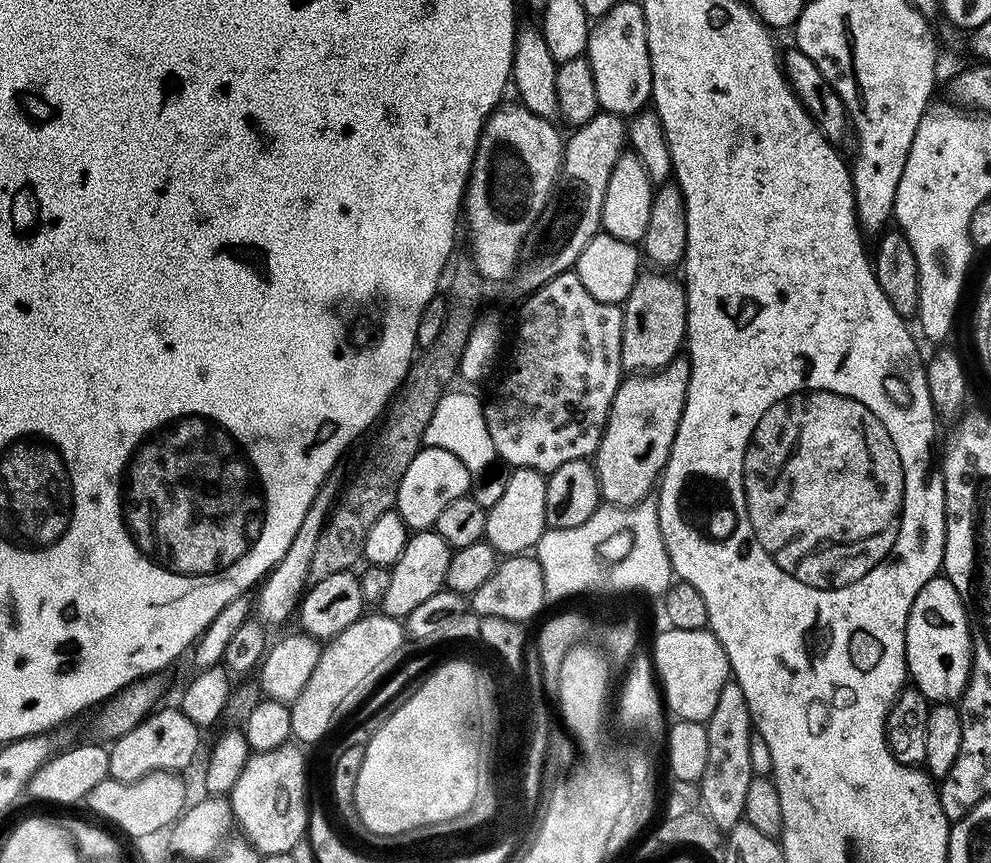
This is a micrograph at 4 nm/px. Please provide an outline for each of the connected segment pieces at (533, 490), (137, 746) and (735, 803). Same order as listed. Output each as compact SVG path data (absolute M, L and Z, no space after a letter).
M512 468L506 476L506 491L486 510L484 539L501 557L518 556L533 551L542 538L546 522L546 482L545 473L533 468Z
M157 707L149 713L130 734L122 734L122 738L111 741L108 748L109 754L109 777L122 783L132 783L151 772L173 772L183 773L183 768L192 764L196 751L200 748L200 736L202 729L186 714L182 714L179 707L164 708Z
M729 682L722 686L722 694L718 694L718 706L714 706L714 714L706 722L710 754L706 758L706 770L698 781L700 804L709 819L723 830L729 830L744 820L744 807L746 806L746 790L750 790L753 772L750 766L750 740L754 733L752 715L746 706L746 694L742 694L742 686Z

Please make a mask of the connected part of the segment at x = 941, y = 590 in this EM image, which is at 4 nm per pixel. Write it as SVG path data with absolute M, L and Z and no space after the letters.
M938 574L914 598L914 606L908 611L906 622L906 658L911 683L929 702L947 704L959 701L972 671L972 629L968 627L968 611L964 608L958 590L949 582L948 577Z

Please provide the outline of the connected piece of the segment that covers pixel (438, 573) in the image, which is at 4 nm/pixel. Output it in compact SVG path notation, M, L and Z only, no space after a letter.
M416 530L409 535L402 554L390 565L390 584L386 588L379 607L383 615L406 618L422 602L438 594L447 585L446 570L450 570L453 548L434 530Z

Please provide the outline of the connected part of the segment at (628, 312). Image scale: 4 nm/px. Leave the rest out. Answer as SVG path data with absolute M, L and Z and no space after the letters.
M648 271L636 277L622 305L622 366L628 374L659 372L681 355L688 334L688 303L683 283L677 277L675 280L672 274Z

